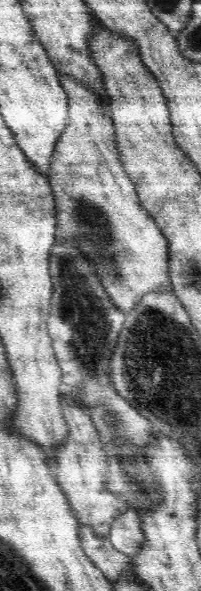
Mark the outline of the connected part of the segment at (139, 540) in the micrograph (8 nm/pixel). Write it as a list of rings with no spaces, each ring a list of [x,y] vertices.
[[[133,508],[116,517],[108,535],[112,546],[123,553],[137,555],[144,544],[141,524],[141,516]]]

